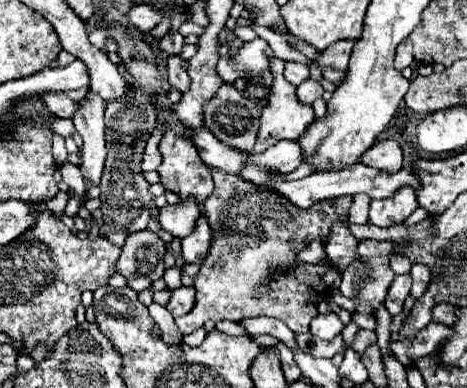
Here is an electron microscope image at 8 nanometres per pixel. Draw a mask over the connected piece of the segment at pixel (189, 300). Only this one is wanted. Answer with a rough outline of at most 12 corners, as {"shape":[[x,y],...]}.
{"shape":[[195,288],[171,292],[167,310],[179,318],[195,306]]}

